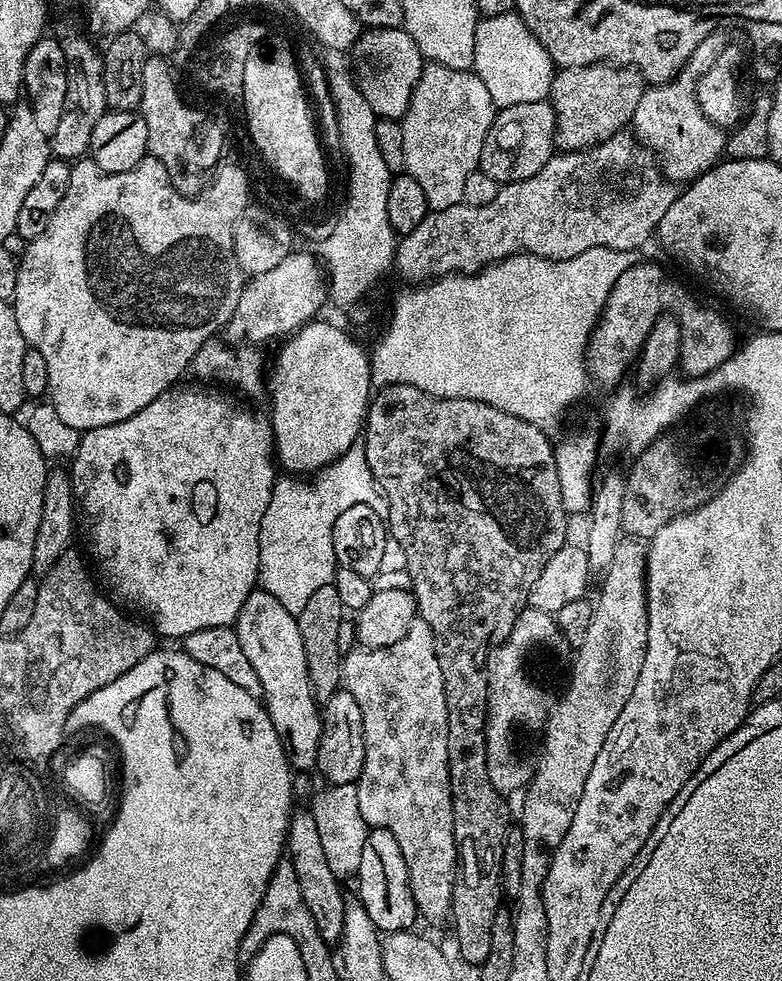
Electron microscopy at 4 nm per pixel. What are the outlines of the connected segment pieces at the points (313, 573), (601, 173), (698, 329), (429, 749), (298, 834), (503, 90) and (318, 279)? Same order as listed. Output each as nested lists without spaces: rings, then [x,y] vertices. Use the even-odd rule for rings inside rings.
[[[360,446],[346,450],[346,454],[311,478],[284,474],[277,479],[270,494],[270,506],[266,506],[266,514],[262,514],[258,584],[263,591],[274,594],[291,616],[300,615],[306,598],[310,598],[314,590],[333,583],[338,567],[332,545],[334,522],[338,522],[342,510],[359,504],[368,504],[379,516],[388,515],[388,503],[376,487]]]
[[[631,131],[615,132],[614,135],[606,138],[600,144],[583,148],[577,152],[560,152],[552,155],[550,162],[546,162],[546,166],[542,166],[542,170],[538,170],[538,174],[534,174],[522,182],[503,185],[500,193],[494,198],[494,202],[486,202],[486,206],[470,206],[462,203],[450,206],[446,210],[429,211],[428,216],[422,218],[422,222],[418,222],[418,226],[414,226],[414,230],[410,230],[410,234],[399,237],[396,246],[394,272],[397,272],[400,276],[413,276],[416,279],[413,281],[416,282],[427,282],[441,276],[478,272],[481,268],[487,268],[489,264],[497,264],[499,260],[504,260],[508,256],[519,256],[521,254],[541,256],[551,260],[565,260],[566,258],[574,258],[591,248],[613,248],[619,252],[636,252],[651,236],[653,239],[657,235],[662,217],[666,215],[666,210],[670,210],[670,206],[676,201],[677,195],[677,185],[664,175],[652,149],[645,148]]]
[[[637,262],[631,264],[627,270],[614,282],[610,294],[606,298],[603,308],[600,310],[600,318],[596,322],[596,327],[592,329],[588,339],[588,349],[584,352],[584,359],[588,365],[588,375],[593,381],[600,384],[616,384],[624,376],[624,371],[633,367],[634,361],[640,355],[640,347],[646,342],[654,322],[659,316],[671,314],[676,317],[682,330],[682,342],[680,343],[680,363],[679,367],[684,368],[683,375],[704,376],[707,372],[720,368],[726,358],[730,358],[738,347],[738,339],[732,333],[732,328],[728,325],[728,320],[724,316],[719,316],[712,308],[703,308],[686,289],[680,284],[675,284],[662,269],[656,264],[643,264]]]
[[[419,618],[412,621],[406,638],[385,648],[360,648],[343,657],[340,665],[343,687],[354,694],[362,710],[364,765],[356,781],[358,809],[369,829],[381,828],[394,834],[410,878],[417,913],[432,924],[440,924],[452,915],[452,891],[456,885],[456,843],[452,791],[448,781],[448,711],[442,670],[434,650],[434,634]]]
[[[293,811],[288,822],[288,839],[286,841],[286,859],[294,866],[294,875],[298,877],[298,890],[302,890],[302,902],[306,902],[306,910],[310,910],[310,918],[314,918],[314,926],[318,926],[318,934],[328,945],[332,946],[341,939],[343,923],[346,917],[346,899],[340,890],[341,877],[336,876],[326,862],[325,848],[318,834],[317,823],[311,811]]]
[[[511,11],[477,21],[472,70],[482,78],[493,104],[501,109],[547,99],[551,95],[556,65],[539,38]]]
[[[293,250],[286,258],[282,258],[282,262],[278,262],[278,266],[266,270],[266,274],[251,277],[245,283],[242,294],[238,298],[238,306],[234,306],[234,314],[228,319],[226,325],[227,343],[233,346],[264,346],[267,340],[279,341],[281,338],[291,336],[319,313],[316,311],[323,306],[324,300],[326,304],[329,299],[328,281],[321,261],[313,253],[312,256],[308,252]]]

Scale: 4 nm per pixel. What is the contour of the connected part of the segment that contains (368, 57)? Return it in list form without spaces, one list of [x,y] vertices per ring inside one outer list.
[[[403,26],[361,31],[360,37],[350,49],[350,67],[356,87],[366,102],[370,102],[370,110],[374,110],[376,117],[381,120],[403,120],[425,63],[414,38],[410,38]]]

